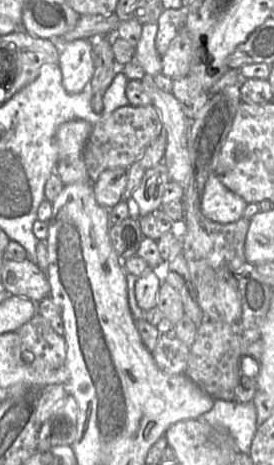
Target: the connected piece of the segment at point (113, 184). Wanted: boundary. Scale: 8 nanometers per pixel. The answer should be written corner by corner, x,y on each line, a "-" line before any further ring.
117,168
102,172
93,184
95,198
99,205
111,209
124,200
128,170

